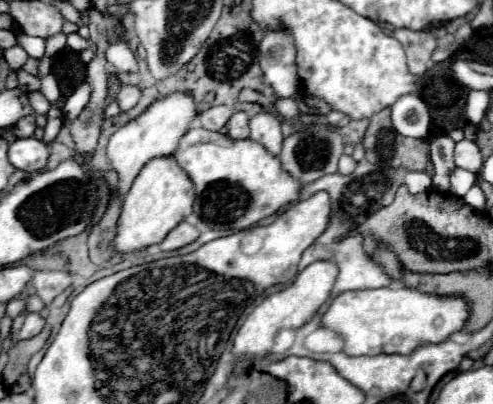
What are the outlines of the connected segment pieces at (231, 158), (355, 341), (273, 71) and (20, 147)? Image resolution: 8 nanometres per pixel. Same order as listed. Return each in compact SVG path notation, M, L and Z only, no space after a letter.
M193 127L183 135L179 145L175 157L191 177L197 193L193 211L213 229L249 229L299 199L303 183L297 183L293 175L285 175L281 161L269 155L261 143L253 143L251 139L237 141L223 133Z
M383 287L383 289L369 289L369 291L347 291L335 297L323 315L323 327L339 333L345 341L343 353L347 355L409 355L421 343L443 343L453 333L465 327L465 319L469 319L469 303L461 299L461 295L425 295L423 291L411 287Z
M289 29L269 31L259 45L259 61L265 83L271 85L277 97L295 97L301 89L301 81L295 65L293 35Z
M35 137L17 139L9 145L9 161L15 169L27 173L43 171L49 161L49 147Z

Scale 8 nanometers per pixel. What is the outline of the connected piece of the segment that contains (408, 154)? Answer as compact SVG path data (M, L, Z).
M405 139L405 169L425 171L427 163L429 163L429 141Z

